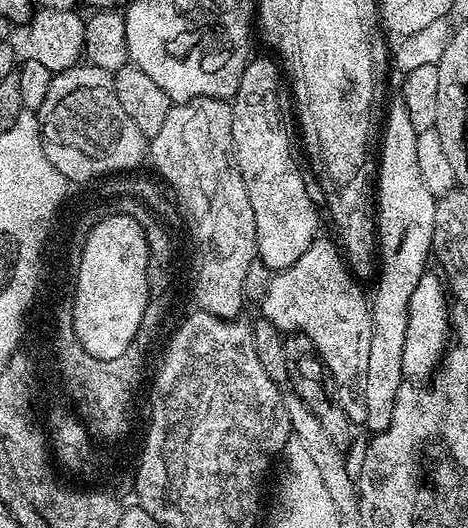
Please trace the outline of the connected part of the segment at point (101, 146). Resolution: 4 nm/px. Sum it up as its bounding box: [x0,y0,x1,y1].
[38,62,149,186]

